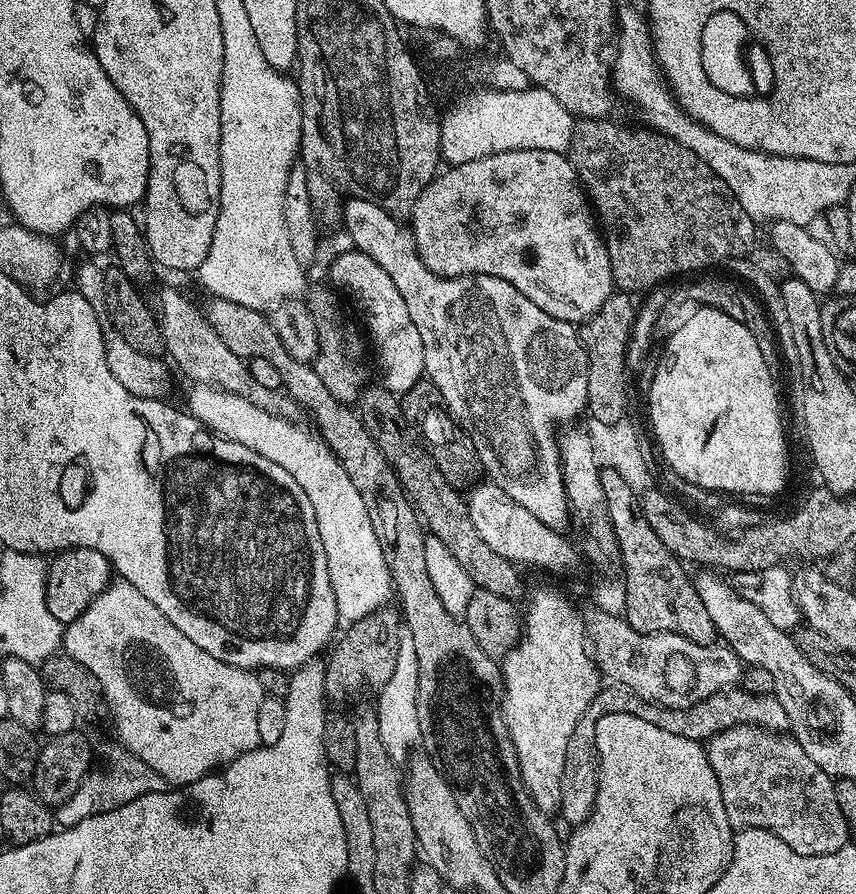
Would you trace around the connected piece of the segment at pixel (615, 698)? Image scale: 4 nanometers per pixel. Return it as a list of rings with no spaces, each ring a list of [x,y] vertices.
[[[604,686],[594,698],[594,702],[588,707],[587,712],[574,726],[572,735],[572,747],[569,748],[569,757],[572,768],[578,767],[579,763],[586,759],[584,752],[593,747],[596,738],[596,720],[606,714],[634,714],[646,722],[654,722],[654,726],[662,726],[662,730],[670,730],[670,734],[685,736],[691,740],[707,742],[719,732],[725,732],[731,728],[737,728],[739,724],[752,724],[755,728],[766,728],[770,732],[781,734],[789,731],[786,710],[782,702],[771,694],[763,696],[760,692],[743,692],[743,687],[737,686],[726,692],[719,692],[702,703],[695,704],[689,708],[659,708],[657,704],[646,702],[634,694],[628,688],[619,686]]]

